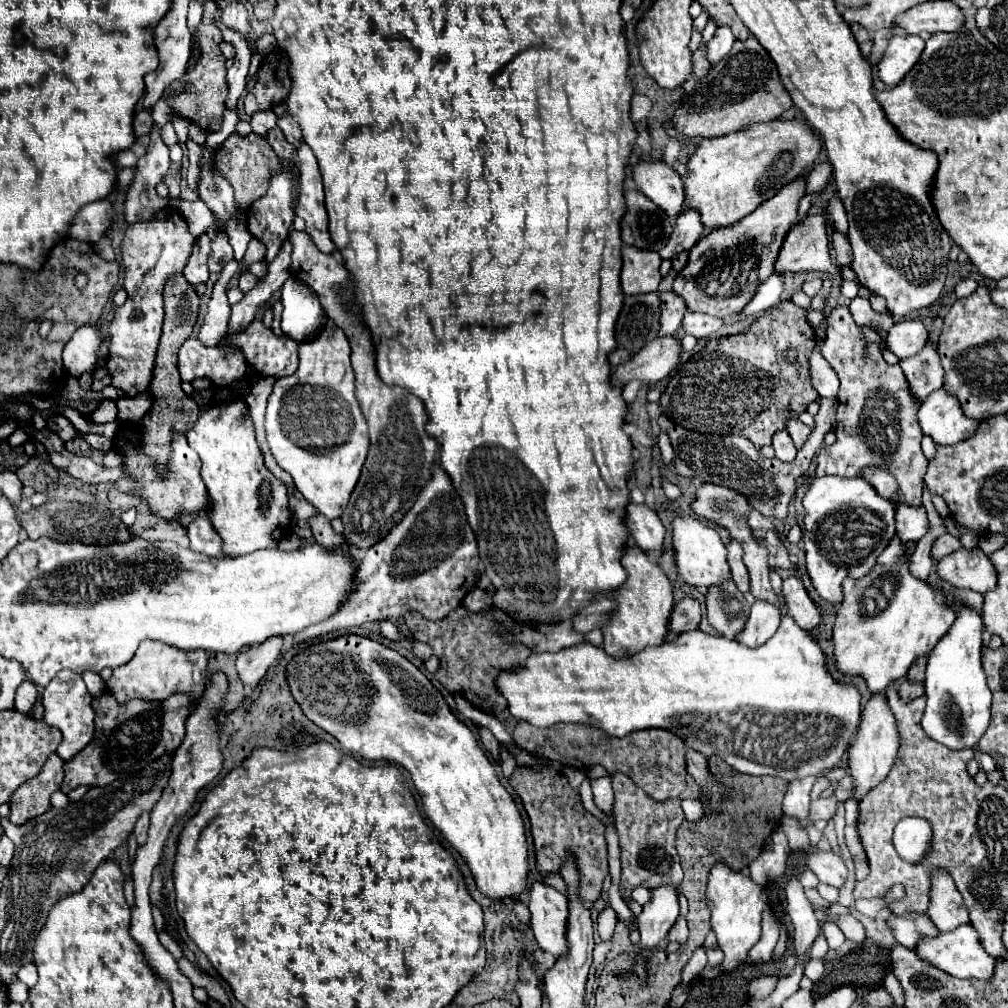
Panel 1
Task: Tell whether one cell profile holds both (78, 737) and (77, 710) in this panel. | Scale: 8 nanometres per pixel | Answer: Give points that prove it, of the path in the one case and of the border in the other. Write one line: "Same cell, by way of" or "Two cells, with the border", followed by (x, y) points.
Same cell, by way of (76, 725)

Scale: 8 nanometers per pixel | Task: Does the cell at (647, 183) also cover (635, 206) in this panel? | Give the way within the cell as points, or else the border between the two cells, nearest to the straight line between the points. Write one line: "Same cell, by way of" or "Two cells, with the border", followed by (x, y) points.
Two cells, with the border (629, 173), (634, 179), (638, 190), (646, 198), (649, 198), (654, 204), (662, 208), (662, 210), (665, 210)

